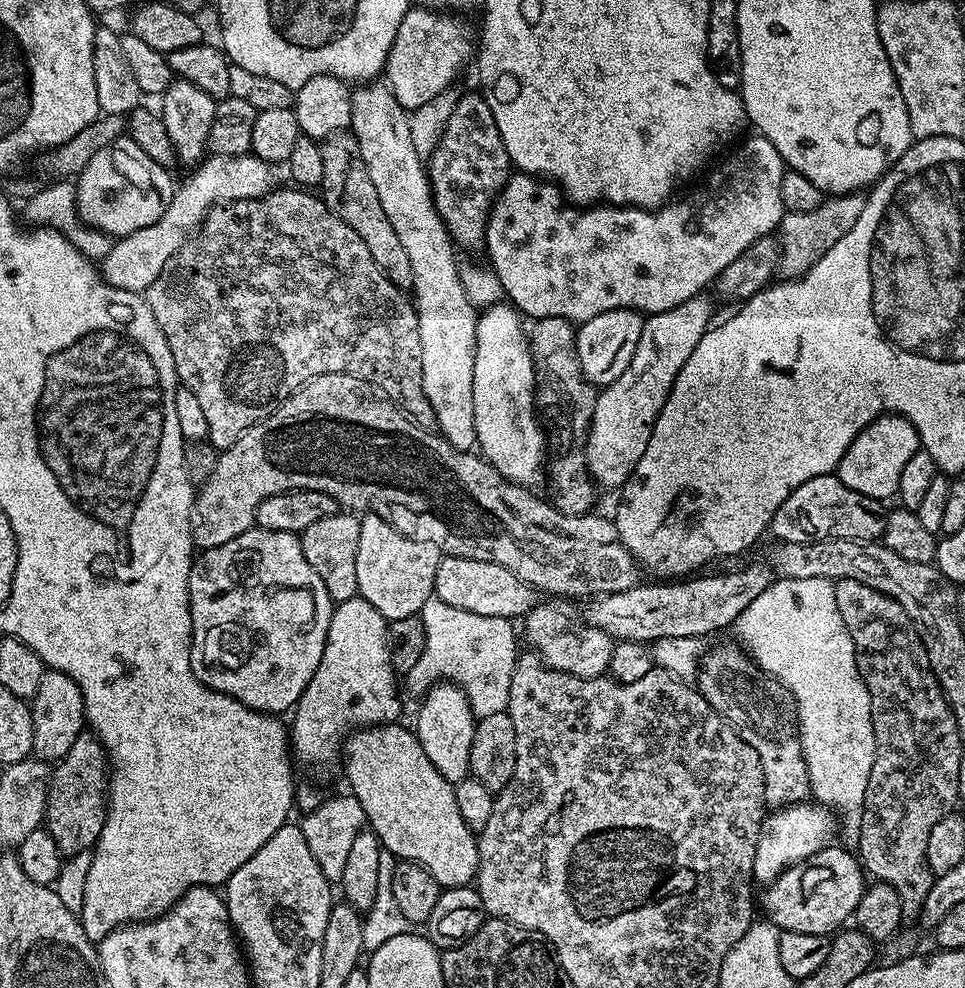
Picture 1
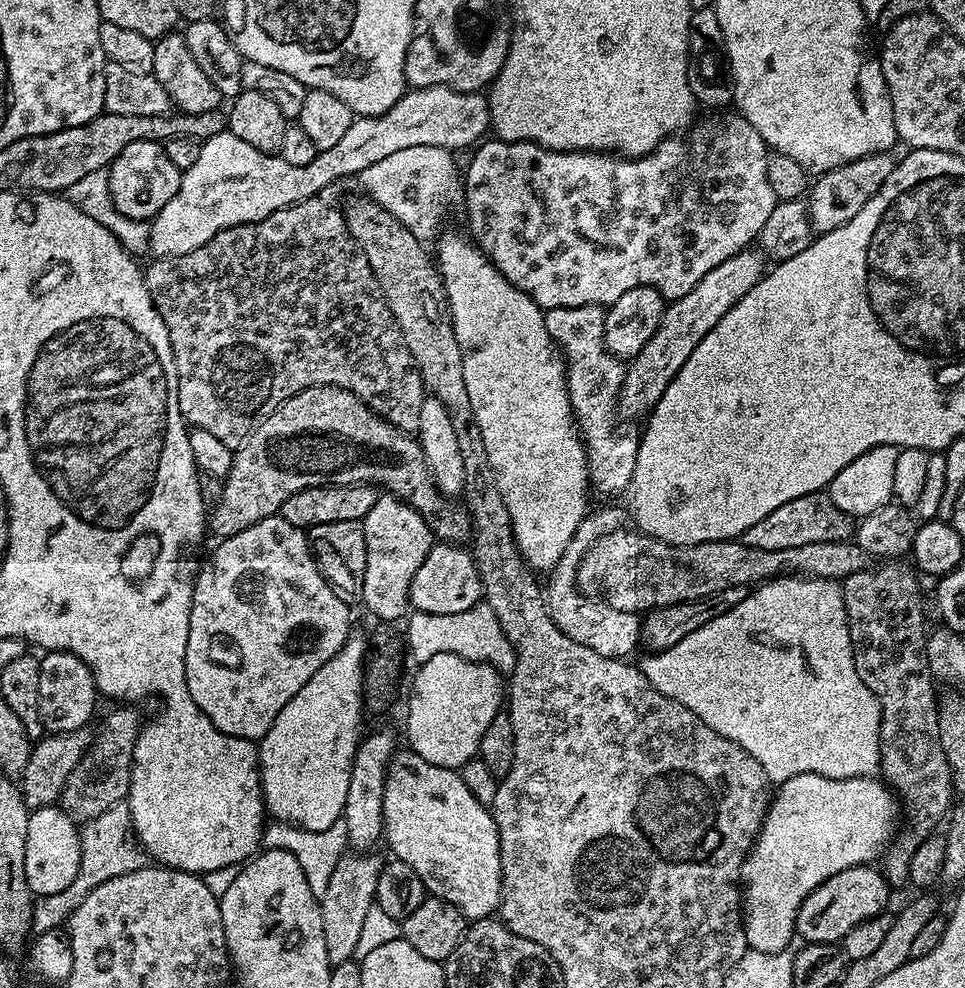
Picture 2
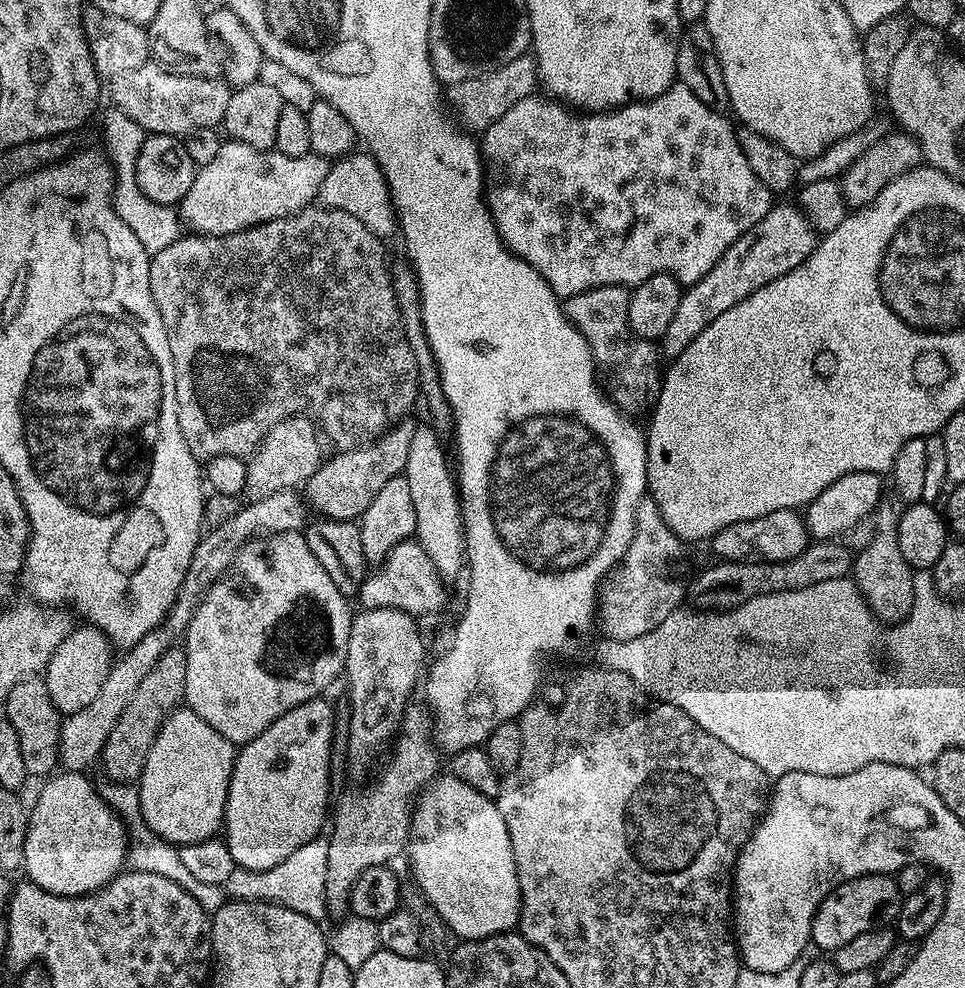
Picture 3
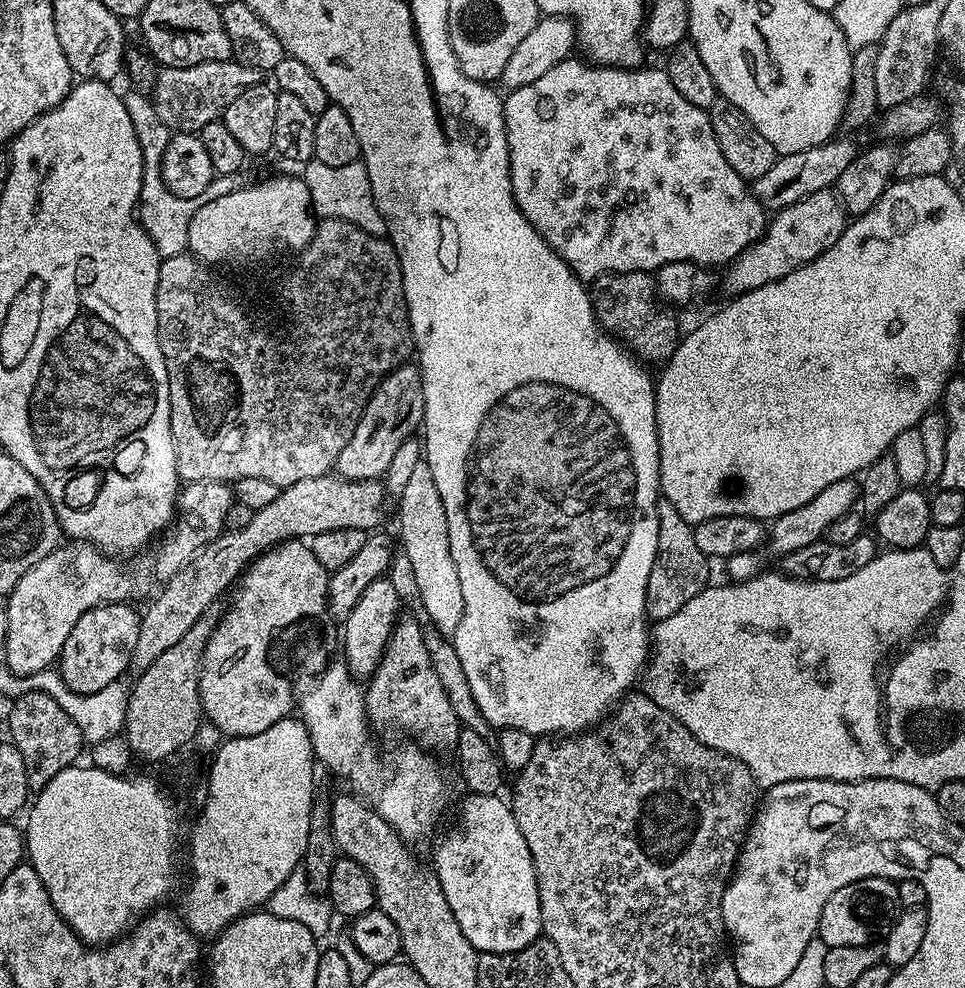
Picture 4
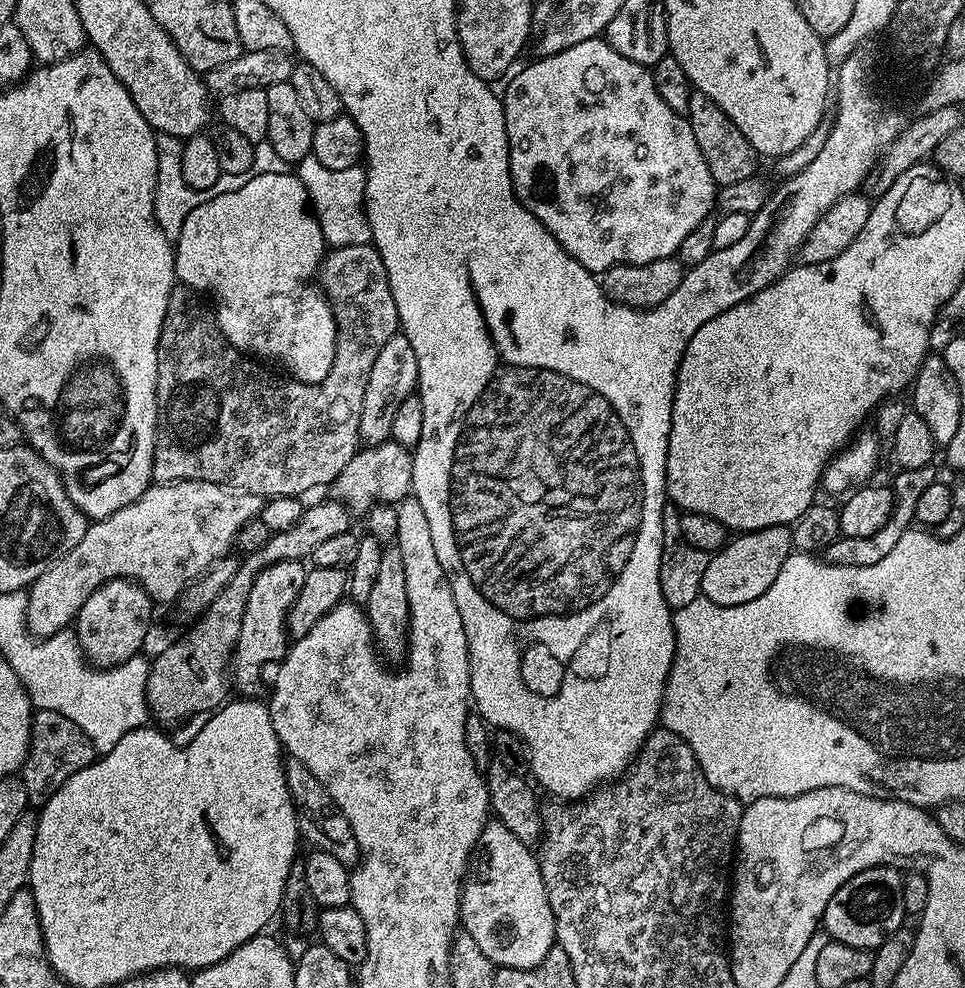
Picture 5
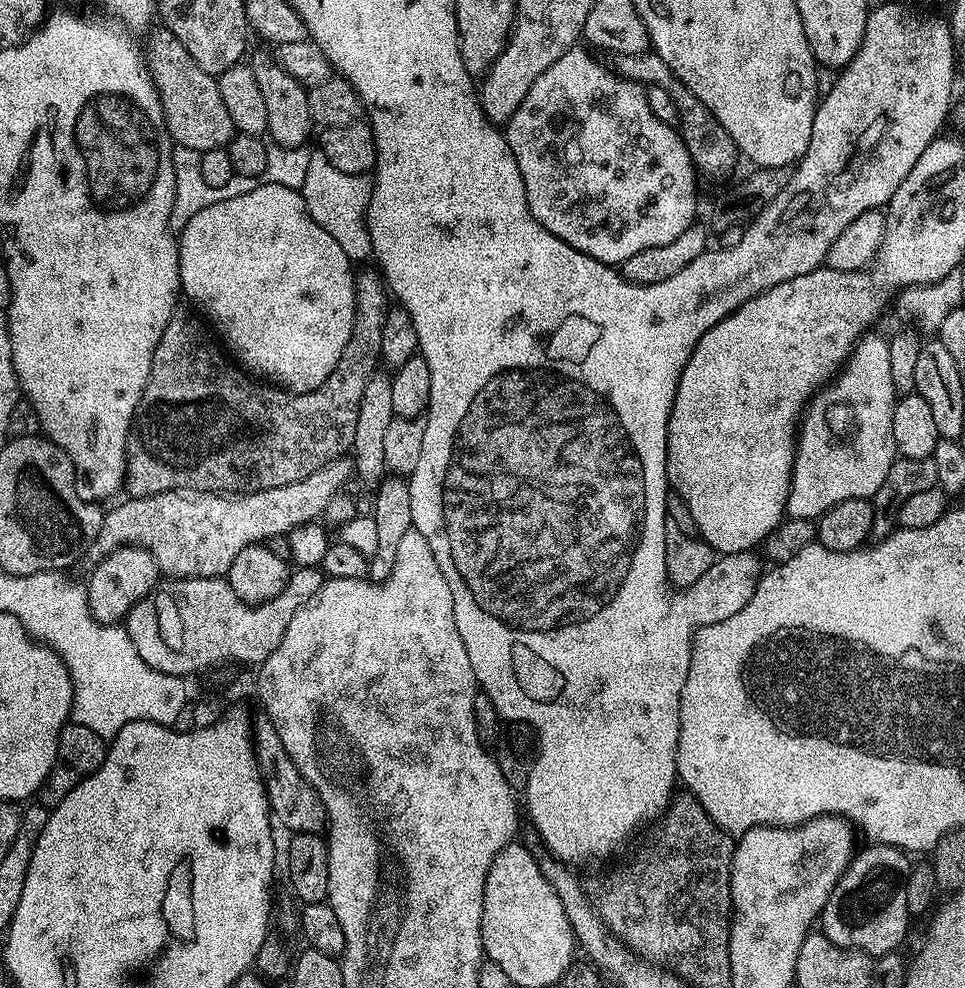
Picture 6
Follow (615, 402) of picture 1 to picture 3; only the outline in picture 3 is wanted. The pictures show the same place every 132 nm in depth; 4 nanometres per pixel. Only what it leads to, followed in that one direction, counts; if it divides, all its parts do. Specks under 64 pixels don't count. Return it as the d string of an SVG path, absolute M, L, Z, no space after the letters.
M792 204L773 206L750 230L746 230L746 234L742 234L742 238L729 246L726 254L710 266L698 283L681 295L678 310L674 310L674 318L662 341L665 357L680 356L682 350L686 350L686 346L718 318L718 314L726 314L730 306L738 306L742 298L750 298L754 290L762 290L762 286L774 282L774 278L782 278L782 274L790 274L790 270L802 266L802 262L810 258L818 243L818 233L804 215L804 209Z

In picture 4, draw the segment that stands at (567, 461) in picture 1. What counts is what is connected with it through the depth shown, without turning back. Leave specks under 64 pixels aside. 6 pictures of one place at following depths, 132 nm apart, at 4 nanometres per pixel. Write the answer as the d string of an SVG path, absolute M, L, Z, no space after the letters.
M608 272L591 281L590 295L596 323L609 336L619 340L633 356L657 366L663 365L672 357L682 331L676 325L675 318L668 313L671 311L658 303L656 282L649 273Z

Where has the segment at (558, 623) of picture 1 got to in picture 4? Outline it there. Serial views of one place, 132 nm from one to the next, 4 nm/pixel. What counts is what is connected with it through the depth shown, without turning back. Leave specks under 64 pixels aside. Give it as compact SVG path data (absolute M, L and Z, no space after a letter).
M663 498L656 501L656 513L658 514L658 550L656 561L650 570L650 582L646 594L646 606L648 607L646 616L652 622L670 618L670 614L678 614L678 610L682 610L682 606L686 606L686 602L690 602L694 594L698 594L710 584L708 580L710 560L698 550L697 543L694 542L693 525L688 524L686 518L682 518L682 514L678 514L678 510L674 510L674 506L670 506L670 502Z

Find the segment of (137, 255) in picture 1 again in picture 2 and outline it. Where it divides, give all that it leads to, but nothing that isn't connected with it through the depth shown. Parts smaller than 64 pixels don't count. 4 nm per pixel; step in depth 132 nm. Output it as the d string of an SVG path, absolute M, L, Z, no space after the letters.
M430 86L405 91L403 98L386 114L356 116L350 130L346 130L342 137L342 142L330 146L330 150L317 152L310 166L290 166L290 162L286 162L280 155L254 150L254 146L242 142L242 138L234 138L230 131L219 132L214 134L214 138L201 143L194 164L180 173L178 194L174 194L174 198L170 198L166 206L162 206L160 213L152 217L151 255L163 258L190 254L190 250L206 246L206 242L210 242L210 238L214 238L222 230L243 224L257 224L262 218L274 214L274 210L282 210L291 204L319 197L335 180L340 180L343 176L359 177L360 172L366 170L366 166L374 166L374 162L382 162L382 158L387 158L398 150L406 150L410 146L438 146L449 150L468 147L471 149L489 128L490 110L487 95L480 92L459 92L446 86Z

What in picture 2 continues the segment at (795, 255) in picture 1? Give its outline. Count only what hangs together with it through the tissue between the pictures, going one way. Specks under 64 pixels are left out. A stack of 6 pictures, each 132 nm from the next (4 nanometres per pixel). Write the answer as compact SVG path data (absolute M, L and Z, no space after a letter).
M891 151L879 152L817 175L806 196L813 233L829 232L850 222L850 218L854 218L854 214L858 214L858 210L862 210L862 206L874 198L874 194L878 194L882 182L886 182L886 178L890 178L896 169L897 157L892 155Z

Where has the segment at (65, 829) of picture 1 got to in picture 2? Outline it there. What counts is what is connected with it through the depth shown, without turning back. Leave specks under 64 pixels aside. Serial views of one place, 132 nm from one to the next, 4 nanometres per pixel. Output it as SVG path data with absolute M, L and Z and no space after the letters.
M116 706L104 720L100 729L95 729L92 745L85 748L78 766L70 770L70 778L66 778L66 786L58 801L73 820L83 822L92 820L102 810L110 810L110 806L121 803L130 790L132 777L132 759L134 746L140 737L142 719L132 706Z

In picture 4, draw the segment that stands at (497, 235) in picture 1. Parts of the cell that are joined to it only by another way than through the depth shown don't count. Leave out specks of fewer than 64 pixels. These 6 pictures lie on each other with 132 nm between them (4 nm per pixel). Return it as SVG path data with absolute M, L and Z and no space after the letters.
M569 58L558 62L558 66L554 66L550 70L546 70L546 74L542 74L542 78L538 78L534 82L530 82L530 86L522 86L521 88L513 88L503 97L504 101L504 125L506 126L506 142L508 143L508 154L510 160L510 182L512 183L512 193L514 194L514 202L518 206L518 210L522 210L522 214L526 218L526 222L530 222L530 226L534 226L534 230L538 230L538 234L542 234L544 241L565 260L570 266L570 270L576 275L577 280L591 282L597 280L599 276L605 276L608 272L646 272L655 273L657 268L661 268L666 262L690 262L697 266L703 264L720 264L719 266L727 266L736 259L738 254L742 254L753 242L763 234L766 227L766 209L760 205L760 200L754 198L749 181L739 176L737 171L726 162L726 157L722 154L722 146L718 146L718 138L714 138L714 130L710 126L710 118L707 111L698 106L694 106L694 102L686 102L686 98L682 98L682 94L678 94L674 82L670 82L667 71L663 67L660 68L640 68L641 66L605 66L602 64L593 64L587 59Z

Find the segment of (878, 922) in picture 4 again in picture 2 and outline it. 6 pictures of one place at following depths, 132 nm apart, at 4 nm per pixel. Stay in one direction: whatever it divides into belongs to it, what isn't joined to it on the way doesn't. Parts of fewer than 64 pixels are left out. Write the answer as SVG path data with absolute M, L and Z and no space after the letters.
M860 864L857 868L842 870L826 882L822 882L804 899L802 906L796 912L795 935L801 936L801 941L810 944L836 944L843 941L854 926L866 922L870 918L881 915L888 904L890 885L884 879L879 867Z

